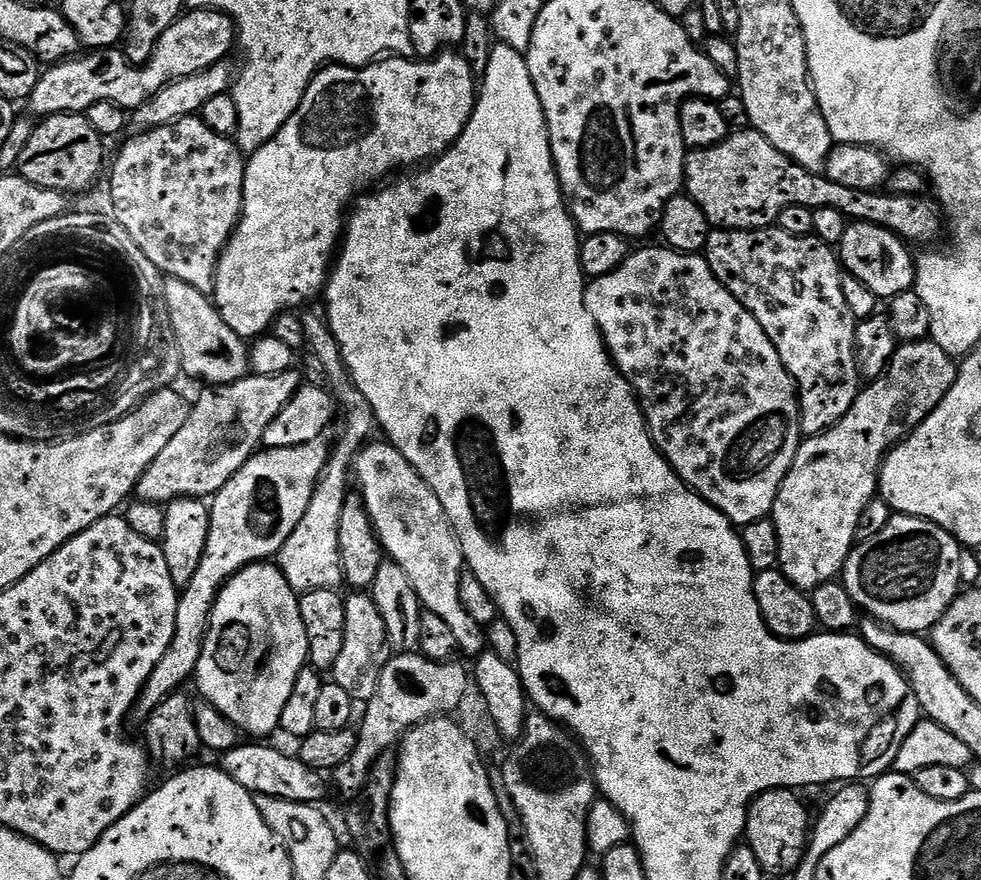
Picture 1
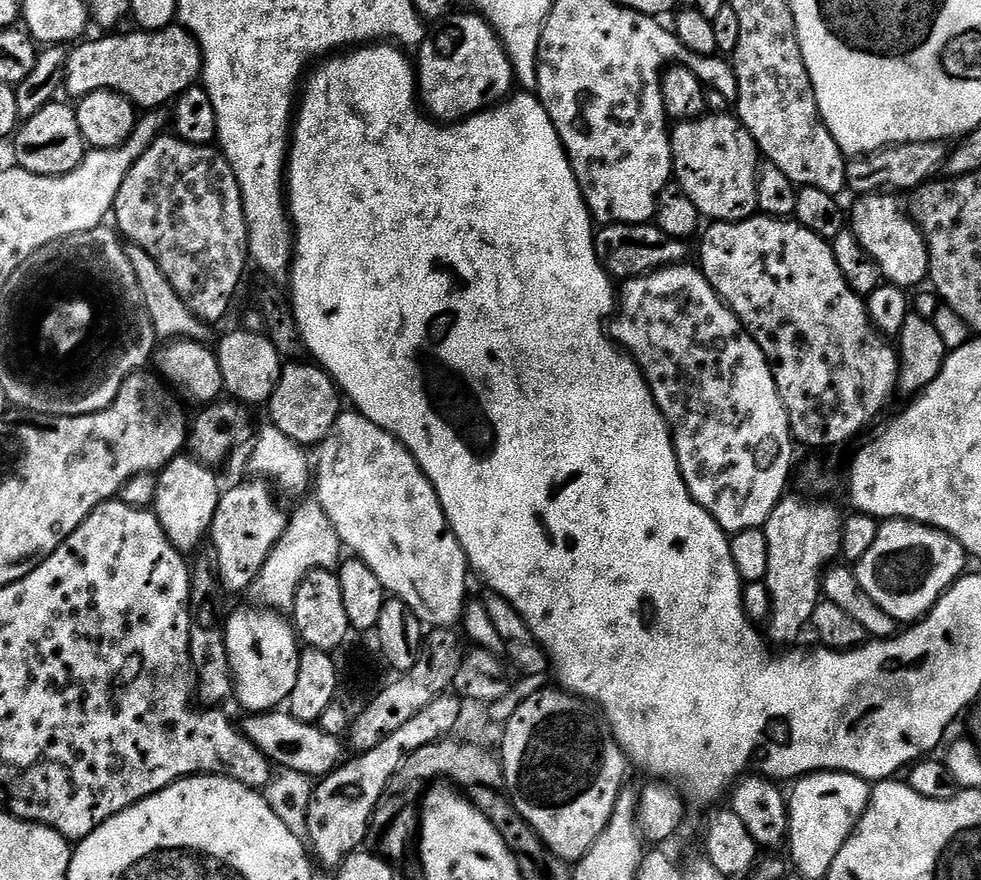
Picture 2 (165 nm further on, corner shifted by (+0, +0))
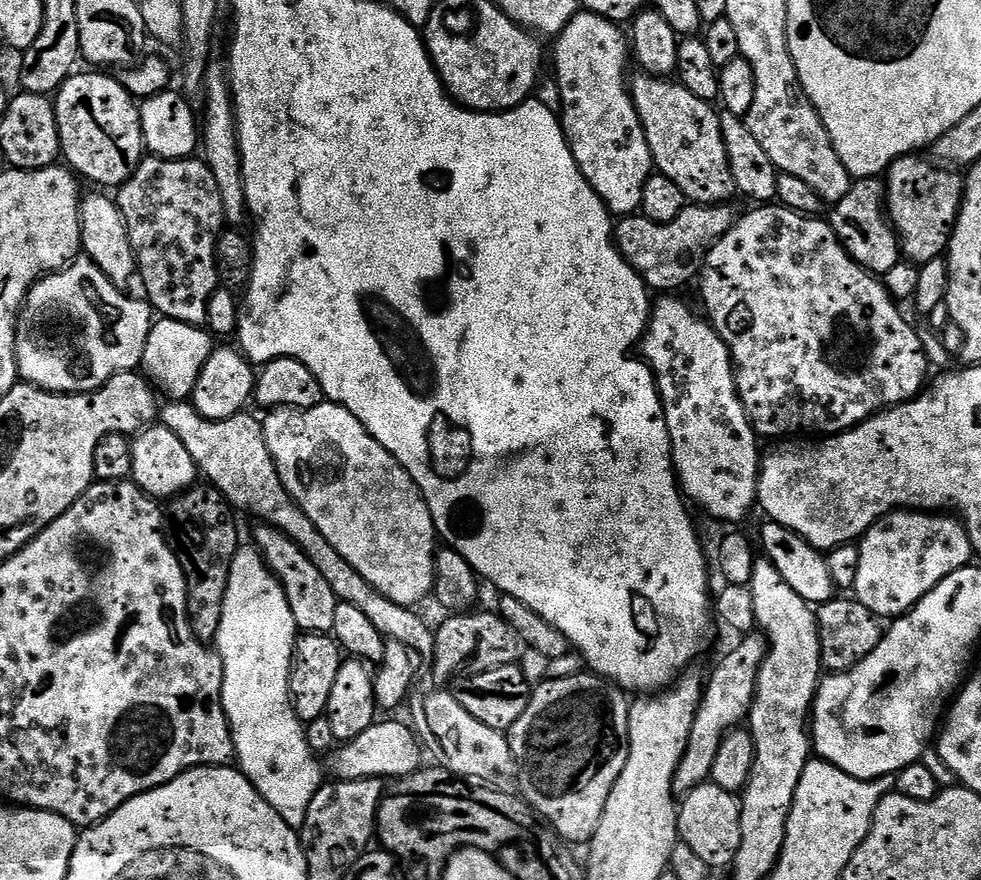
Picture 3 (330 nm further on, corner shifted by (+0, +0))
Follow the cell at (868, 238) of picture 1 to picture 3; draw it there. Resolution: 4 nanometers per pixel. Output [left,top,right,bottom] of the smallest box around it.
[886,155,964,266]

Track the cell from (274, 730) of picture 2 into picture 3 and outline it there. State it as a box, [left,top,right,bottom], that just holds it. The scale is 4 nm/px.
[331,718,422,781]

